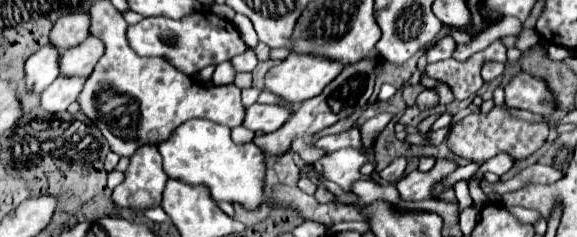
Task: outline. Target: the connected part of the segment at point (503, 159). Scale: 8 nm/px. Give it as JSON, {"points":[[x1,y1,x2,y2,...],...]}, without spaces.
{"points":[[504,154,504,156,496,156,496,158,492,158,492,160,488,160,478,172,476,172,476,176,480,176,482,178,482,174,484,172,494,172,496,176,502,176,502,174,506,174,510,168,512,168,512,160]]}

